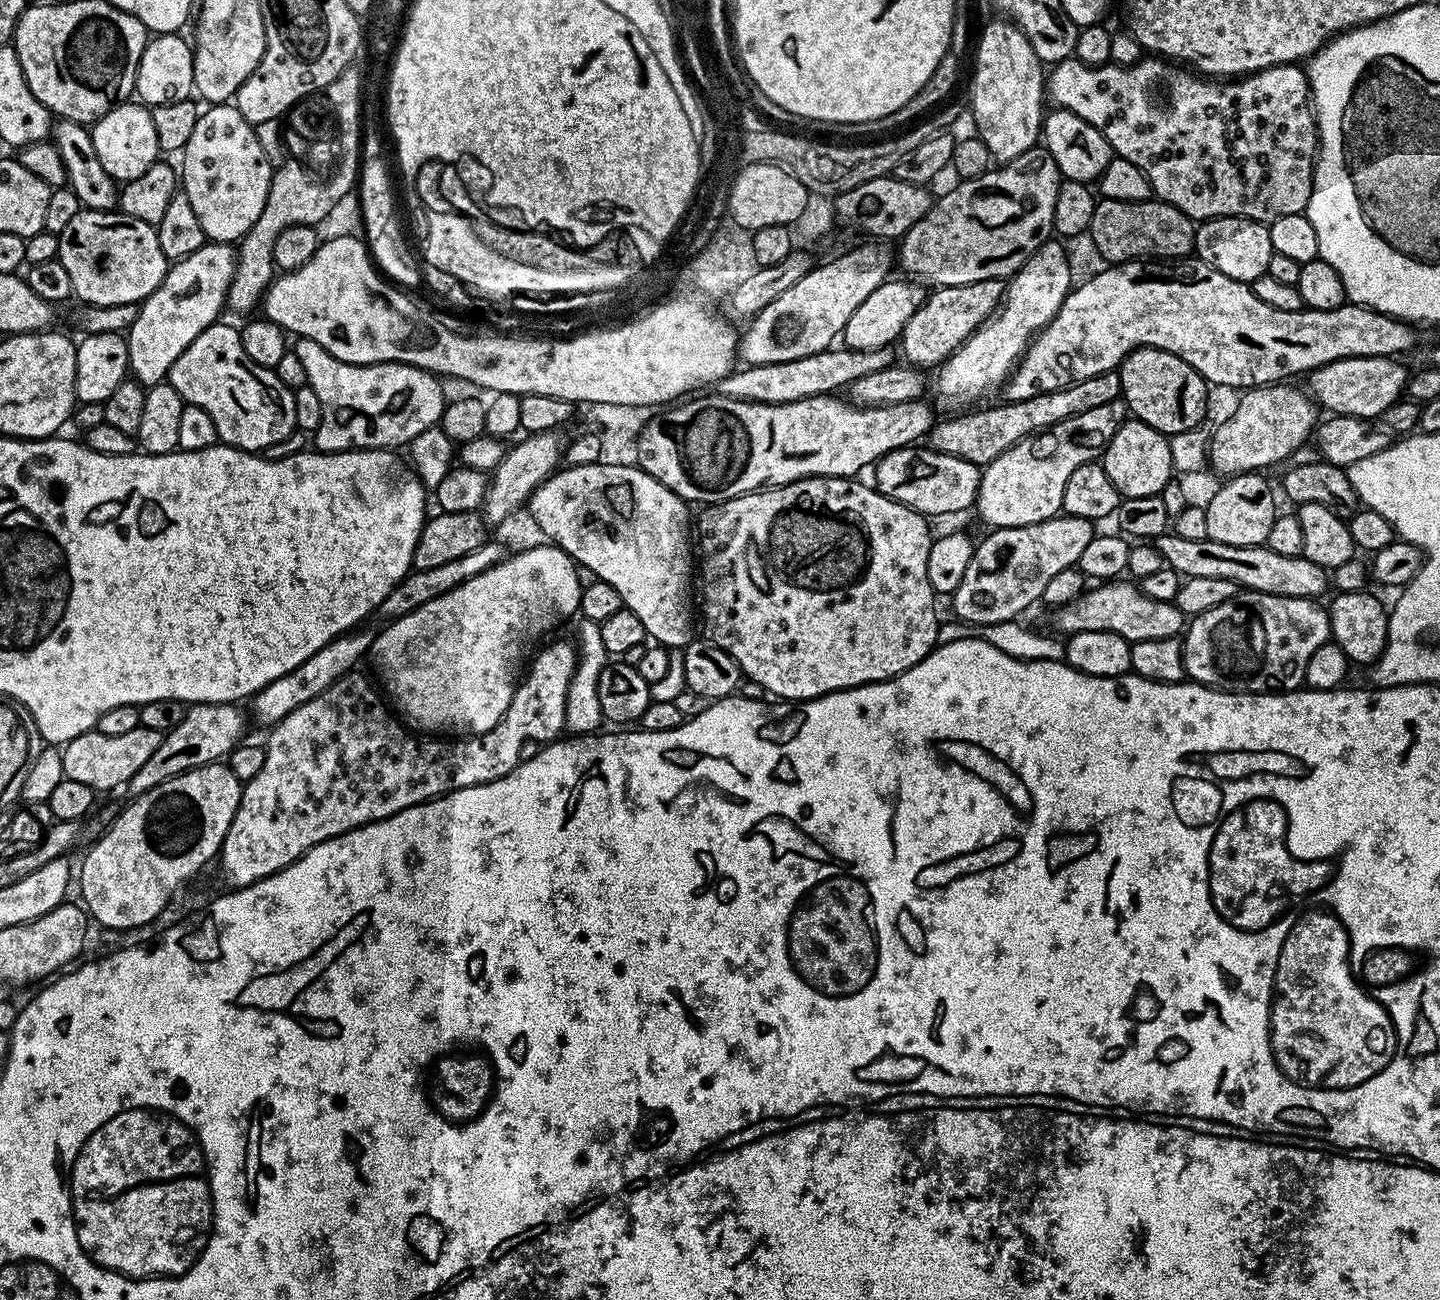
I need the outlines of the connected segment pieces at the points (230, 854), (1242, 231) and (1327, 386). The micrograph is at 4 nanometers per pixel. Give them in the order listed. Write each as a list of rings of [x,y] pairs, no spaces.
[[[556,640],[539,652],[540,649],[531,657],[504,717],[480,737],[421,738],[413,734],[390,708],[388,713],[385,697],[360,670],[348,672],[324,693],[286,714],[267,733],[268,740],[264,744],[266,762],[262,762],[262,770],[243,785],[234,822],[230,822],[230,830],[220,847],[218,865],[224,875],[223,887],[228,890],[245,888],[290,866],[299,856],[305,856],[311,848],[330,838],[361,828],[363,824],[390,818],[410,806],[435,800],[446,792],[494,782],[510,774],[510,770],[520,763],[520,751],[527,740],[551,742],[566,728],[566,694],[576,673],[577,649],[564,640]]]
[[[1217,216],[1214,220],[1203,221],[1196,230],[1194,252],[1199,260],[1230,278],[1245,282],[1257,280],[1267,273],[1273,253],[1268,224],[1247,220],[1245,216]]]
[[[1346,358],[1330,362],[1307,373],[1307,391],[1321,409],[1329,408],[1329,413],[1337,416],[1361,416],[1363,420],[1379,418],[1386,406],[1401,399],[1407,389],[1409,369],[1400,365],[1396,358]]]

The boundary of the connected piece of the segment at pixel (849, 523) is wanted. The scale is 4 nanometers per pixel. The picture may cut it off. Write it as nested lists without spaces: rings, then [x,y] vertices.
[[[808,476],[804,480],[795,480],[793,484],[781,484],[779,486],[768,486],[763,490],[747,492],[745,496],[739,496],[733,500],[726,500],[722,504],[714,504],[703,509],[700,516],[700,552],[698,548],[698,580],[704,583],[704,628],[707,639],[712,641],[714,646],[726,650],[734,662],[738,662],[741,673],[748,676],[760,688],[765,688],[769,692],[767,695],[772,698],[779,698],[784,702],[799,702],[801,700],[817,700],[820,696],[825,696],[831,692],[841,692],[844,688],[857,688],[863,684],[876,684],[880,680],[890,680],[892,677],[910,670],[922,658],[926,658],[928,653],[938,644],[938,619],[936,620],[936,600],[938,593],[932,589],[930,578],[926,574],[926,562],[930,562],[930,546],[934,539],[934,532],[928,529],[929,521],[921,512],[915,512],[913,508],[908,508],[904,504],[894,502],[888,496],[882,495],[875,487],[867,488],[864,484],[859,484],[859,479],[847,476]]]

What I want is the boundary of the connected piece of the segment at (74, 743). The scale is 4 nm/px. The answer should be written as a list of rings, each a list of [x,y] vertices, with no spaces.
[[[135,728],[127,734],[102,734],[95,730],[84,732],[78,738],[74,738],[69,744],[63,745],[60,757],[64,767],[65,777],[74,782],[83,782],[86,786],[95,788],[97,793],[104,794],[111,788],[123,789],[142,766],[158,750],[162,733],[149,728]]]

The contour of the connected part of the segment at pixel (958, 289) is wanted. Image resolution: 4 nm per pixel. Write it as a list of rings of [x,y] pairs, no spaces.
[[[1003,279],[970,282],[962,286],[937,287],[925,295],[922,306],[914,310],[910,322],[902,330],[898,352],[903,363],[921,370],[939,369],[966,341],[990,319],[1004,299]]]

